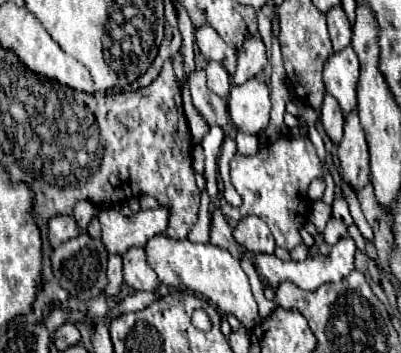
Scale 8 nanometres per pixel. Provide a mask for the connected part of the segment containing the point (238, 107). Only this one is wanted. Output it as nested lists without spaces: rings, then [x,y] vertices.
[[[250,78],[242,86],[232,84],[228,98],[228,112],[230,120],[240,132],[252,136],[262,134],[270,120],[268,86],[258,78]]]

